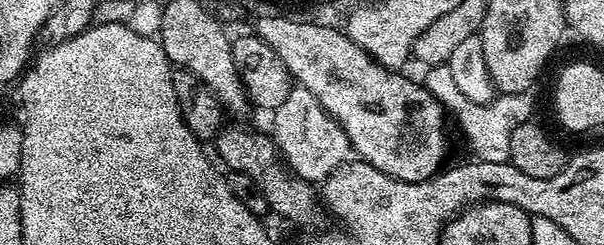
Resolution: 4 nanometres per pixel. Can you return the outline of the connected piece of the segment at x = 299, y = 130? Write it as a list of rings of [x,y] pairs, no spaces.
[[[302,87],[292,88],[289,99],[281,103],[281,107],[273,110],[270,136],[273,138],[279,156],[283,158],[288,170],[302,181],[322,183],[338,165],[348,160],[352,152],[345,131],[317,103],[309,91]]]

